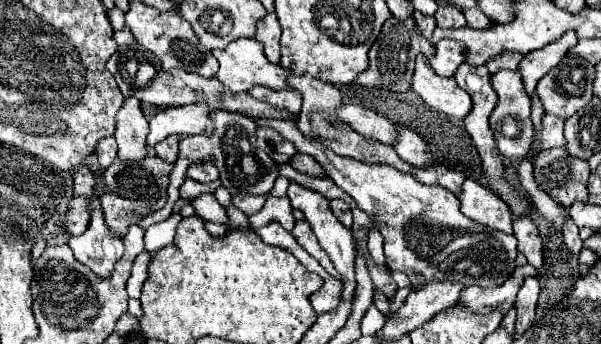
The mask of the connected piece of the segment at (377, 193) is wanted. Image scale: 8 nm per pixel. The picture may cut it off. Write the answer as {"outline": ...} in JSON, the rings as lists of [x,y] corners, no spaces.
{"outline":[[[255,121],[257,127],[277,129],[281,137],[291,141],[301,153],[315,157],[327,171],[327,175],[349,193],[357,205],[377,221],[377,229],[383,235],[383,249],[387,267],[391,271],[405,273],[413,287],[421,287],[417,275],[423,275],[425,283],[431,281],[455,281],[461,285],[497,287],[507,281],[515,269],[517,239],[513,235],[477,225],[473,219],[459,211],[459,199],[439,185],[423,185],[413,181],[411,175],[397,171],[391,165],[371,165],[351,157],[341,157],[327,149],[319,137],[305,137],[297,121]]]}

